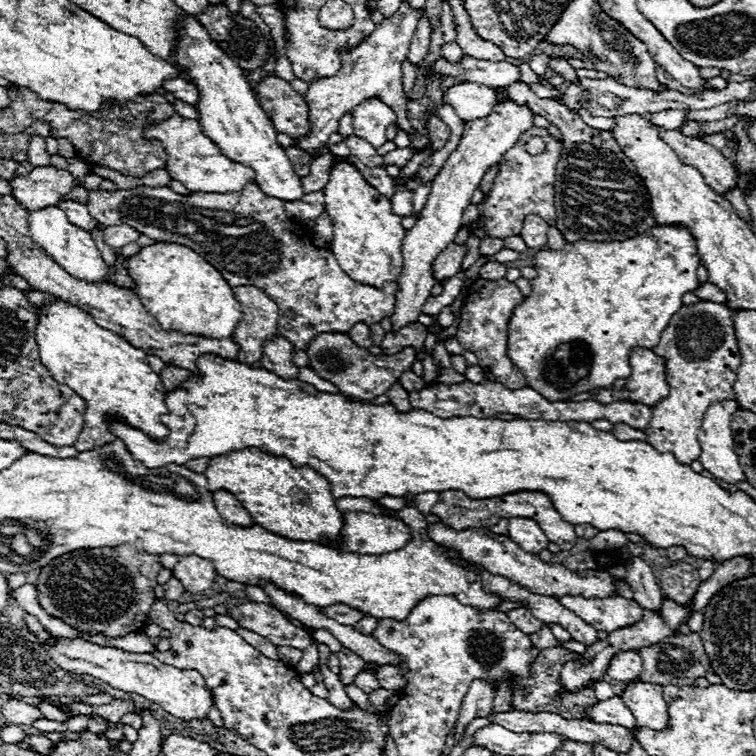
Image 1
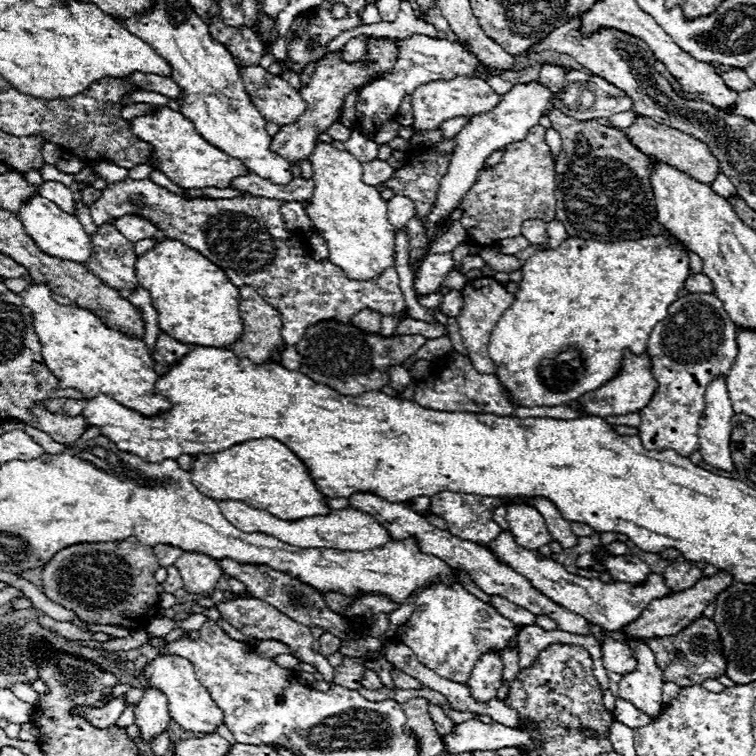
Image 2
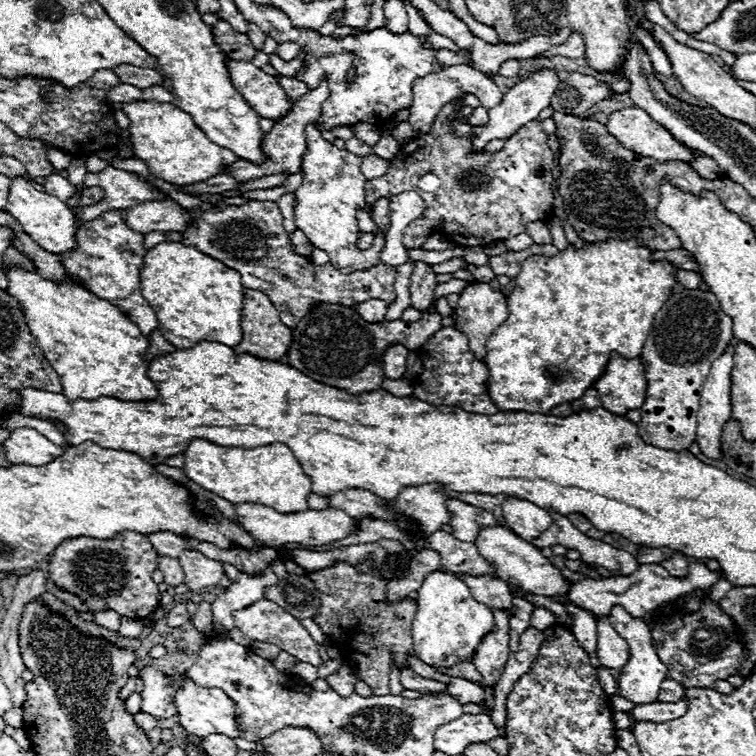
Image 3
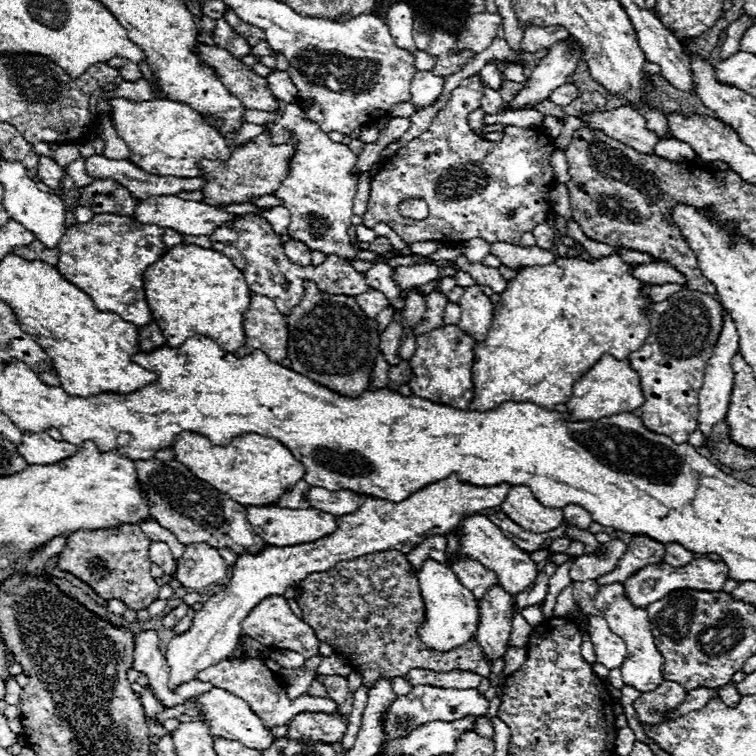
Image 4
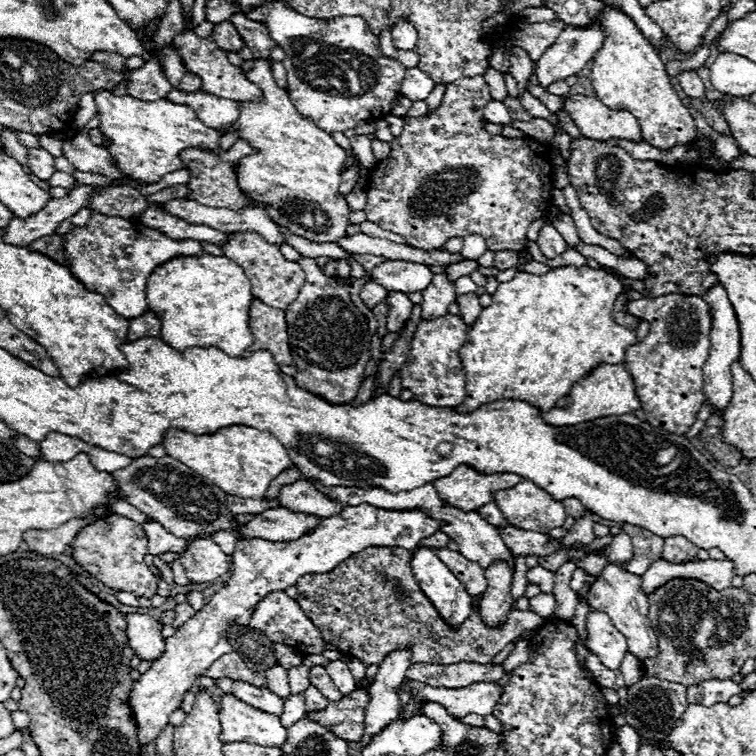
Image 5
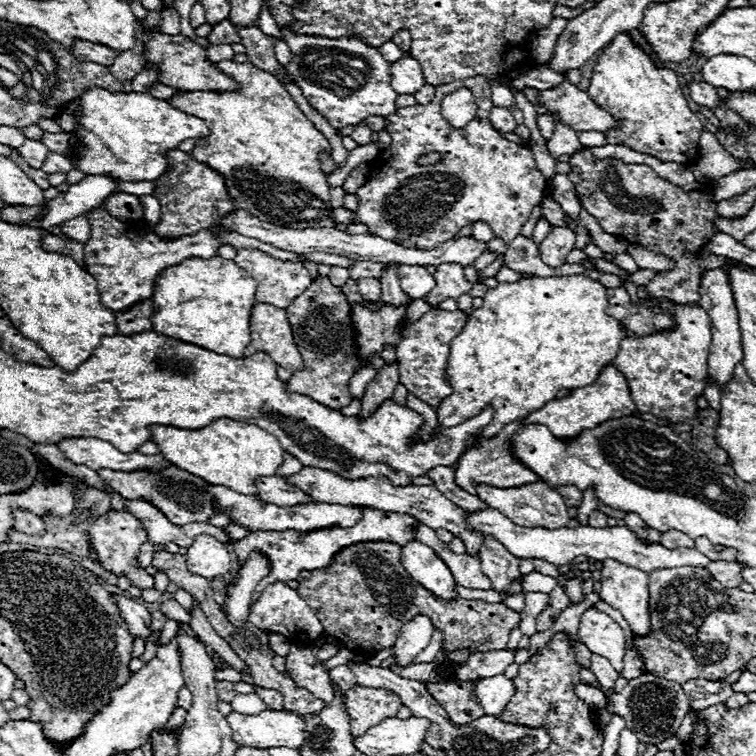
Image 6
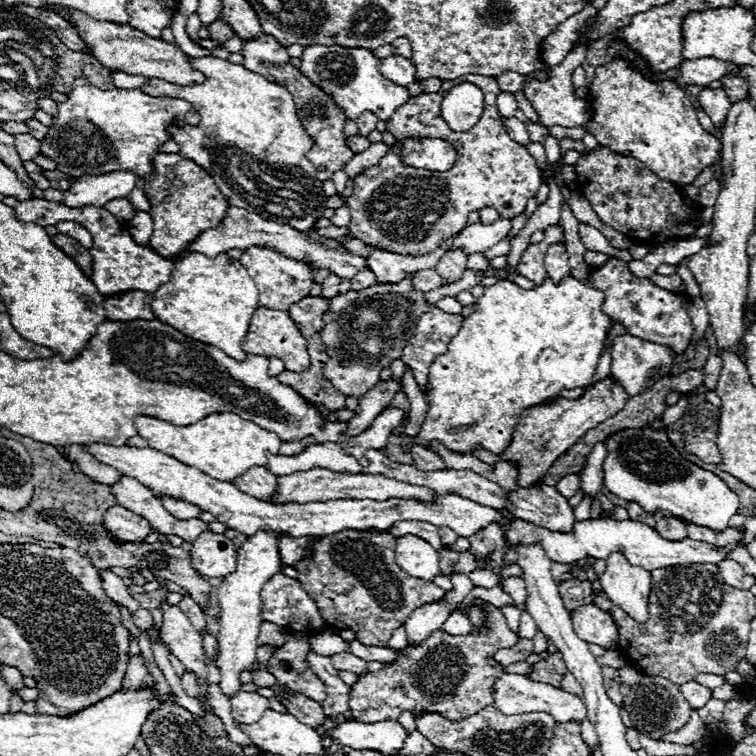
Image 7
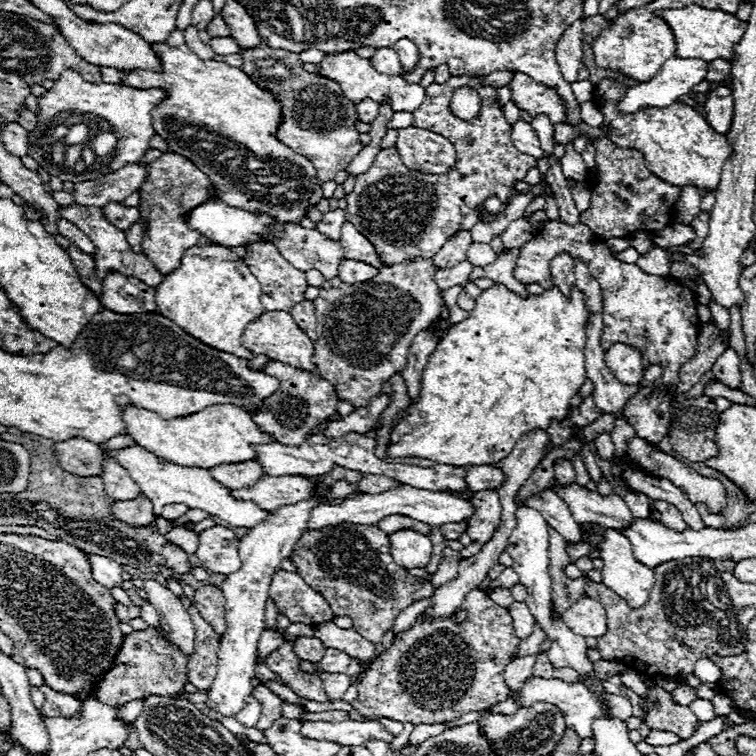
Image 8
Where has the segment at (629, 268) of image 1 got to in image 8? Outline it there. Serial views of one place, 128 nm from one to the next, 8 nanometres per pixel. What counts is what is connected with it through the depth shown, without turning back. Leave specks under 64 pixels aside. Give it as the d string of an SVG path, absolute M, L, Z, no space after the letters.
M502 284L484 290L476 298L476 306L468 312L468 318L454 324L428 358L422 370L420 398L418 402L410 402L406 416L394 426L386 456L426 458L460 468L496 464L512 452L524 432L548 428L552 420L564 420L570 398L586 382L584 324L588 316L584 294L578 288L572 288L570 298L564 298L556 286L530 298L520 298Z

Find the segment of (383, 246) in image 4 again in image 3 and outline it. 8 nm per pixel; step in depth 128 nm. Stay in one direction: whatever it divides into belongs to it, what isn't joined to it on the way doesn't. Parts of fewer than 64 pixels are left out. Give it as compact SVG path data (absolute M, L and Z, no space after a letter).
M382 198L376 202L374 212L372 212L372 220L376 222L376 226L386 234L390 228L390 212L388 212L388 200Z

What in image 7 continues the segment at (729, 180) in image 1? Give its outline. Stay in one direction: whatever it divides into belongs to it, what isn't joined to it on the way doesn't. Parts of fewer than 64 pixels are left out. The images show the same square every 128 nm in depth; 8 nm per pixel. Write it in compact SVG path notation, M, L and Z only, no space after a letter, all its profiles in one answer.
M584 38L580 45L576 46L576 50L570 56L566 56L566 60L562 64L558 64L558 68L552 68L552 76L546 82L538 82L538 80L526 82L522 92L528 98L528 102L532 104L532 108L536 110L536 114L538 114L538 118L544 126L548 126L548 128L550 126L574 128L574 126L586 126L588 124L588 120L590 120L590 112L586 110L588 102L584 98L574 96L574 86L570 82L570 76L572 76L574 68L582 66L586 50L588 50L588 40Z

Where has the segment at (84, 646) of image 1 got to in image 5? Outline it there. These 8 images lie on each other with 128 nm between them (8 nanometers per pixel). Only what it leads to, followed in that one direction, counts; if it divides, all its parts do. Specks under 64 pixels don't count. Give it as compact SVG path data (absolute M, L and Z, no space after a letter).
M226 694L220 702L222 742L250 742L258 746L282 746L288 728L280 718L242 704L234 694Z

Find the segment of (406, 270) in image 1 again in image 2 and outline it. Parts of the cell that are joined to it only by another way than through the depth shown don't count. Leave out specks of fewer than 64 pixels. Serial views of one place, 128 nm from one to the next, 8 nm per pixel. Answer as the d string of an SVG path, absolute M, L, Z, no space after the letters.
M528 82L528 84L516 84L508 94L502 96L502 100L498 102L496 108L492 108L492 112L474 116L456 136L456 148L454 148L454 156L450 160L448 172L444 174L444 178L440 180L440 190L434 202L434 212L428 216L426 222L426 234L430 240L434 240L434 228L436 222L444 220L458 204L458 200L462 200L462 196L470 190L470 184L474 184L478 170L486 164L486 158L494 152L494 150L502 150L504 146L518 142L526 136L526 132L538 124L540 116L544 116L544 108L550 102L552 90L546 88L540 82Z

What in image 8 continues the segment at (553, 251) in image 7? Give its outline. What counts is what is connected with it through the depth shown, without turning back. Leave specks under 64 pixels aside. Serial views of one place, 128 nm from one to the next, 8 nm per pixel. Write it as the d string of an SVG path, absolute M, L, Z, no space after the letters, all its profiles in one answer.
M558 254L552 264L550 264L550 272L552 272L552 280L554 284L560 288L560 292L564 296L570 296L572 286L576 284L576 276L574 276L574 260L568 254Z

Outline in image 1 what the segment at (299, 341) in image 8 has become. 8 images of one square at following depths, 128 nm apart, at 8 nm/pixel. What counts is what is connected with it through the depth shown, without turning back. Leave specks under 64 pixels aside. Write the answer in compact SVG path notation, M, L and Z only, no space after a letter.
M234 286L234 294L242 304L242 324L232 334L232 340L240 346L238 362L254 364L262 358L262 346L276 336L278 308L256 286Z

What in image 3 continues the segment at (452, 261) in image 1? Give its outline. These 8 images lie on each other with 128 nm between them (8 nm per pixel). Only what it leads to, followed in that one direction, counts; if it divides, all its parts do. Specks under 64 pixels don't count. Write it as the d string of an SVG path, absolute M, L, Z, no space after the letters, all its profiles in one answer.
M416 262L410 282L410 300L412 308L424 312L434 302L434 288L436 288L436 274L424 262Z

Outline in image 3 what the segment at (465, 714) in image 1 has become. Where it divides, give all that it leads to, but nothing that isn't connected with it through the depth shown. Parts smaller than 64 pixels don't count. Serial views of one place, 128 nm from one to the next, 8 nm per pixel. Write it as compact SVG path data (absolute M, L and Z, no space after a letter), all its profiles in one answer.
M492 608L494 612L494 630L488 632L482 642L476 648L474 662L478 664L478 672L482 672L484 680L480 682L482 686L494 686L500 678L500 672L508 660L510 654L510 626L508 626L508 612Z

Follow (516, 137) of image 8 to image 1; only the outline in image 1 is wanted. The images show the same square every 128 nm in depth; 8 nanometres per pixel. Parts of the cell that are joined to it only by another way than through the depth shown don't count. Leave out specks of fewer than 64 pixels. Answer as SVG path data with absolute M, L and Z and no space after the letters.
M476 82L456 84L442 94L442 104L452 106L458 118L464 122L488 116L496 106L496 102L498 102L496 92L490 86Z

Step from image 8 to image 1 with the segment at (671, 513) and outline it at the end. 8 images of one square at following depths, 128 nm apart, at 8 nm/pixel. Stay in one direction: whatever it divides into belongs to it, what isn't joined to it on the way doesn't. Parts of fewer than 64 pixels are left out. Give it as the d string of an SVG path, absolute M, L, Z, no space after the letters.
M680 562L660 572L658 584L664 596L676 600L678 604L688 604L700 586L700 576L694 566Z

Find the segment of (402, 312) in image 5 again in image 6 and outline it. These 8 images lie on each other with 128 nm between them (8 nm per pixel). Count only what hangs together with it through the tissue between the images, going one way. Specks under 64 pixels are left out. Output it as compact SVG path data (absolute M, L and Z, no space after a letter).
M388 262L384 266L382 278L380 278L380 288L382 288L382 302L386 304L408 304L410 298L402 292L400 288L400 278L398 278L398 262Z

